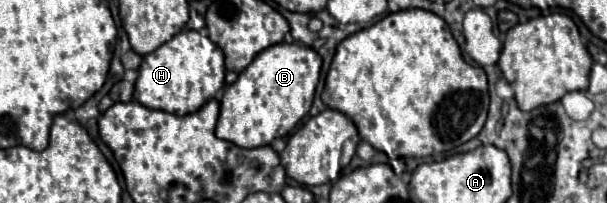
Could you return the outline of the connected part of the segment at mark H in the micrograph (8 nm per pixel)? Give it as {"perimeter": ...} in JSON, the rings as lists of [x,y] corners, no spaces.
{"perimeter":[[[185,28],[175,38],[159,46],[155,52],[143,56],[133,96],[147,108],[183,116],[197,112],[223,86],[225,86],[225,64],[221,48],[215,46],[205,34]]]}

